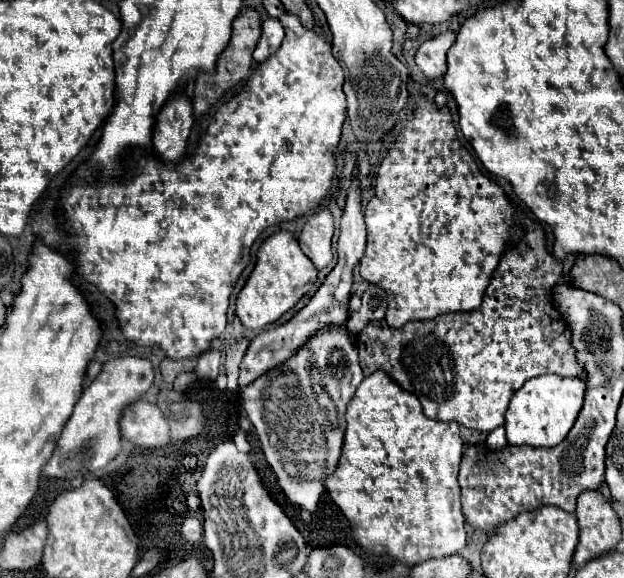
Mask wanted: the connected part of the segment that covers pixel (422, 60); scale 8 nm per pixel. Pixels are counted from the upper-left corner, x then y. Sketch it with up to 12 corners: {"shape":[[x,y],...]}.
{"shape":[[447,30],[419,46],[415,62],[429,80],[445,74],[455,42]]}

